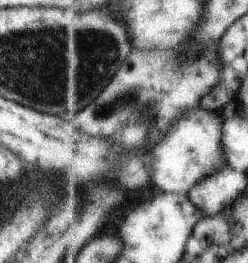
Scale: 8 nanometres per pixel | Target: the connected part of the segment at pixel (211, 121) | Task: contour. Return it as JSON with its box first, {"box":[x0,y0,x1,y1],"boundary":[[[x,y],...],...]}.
{"box":[150,110,226,195],"boundary":[[[197,110],[187,118],[175,121],[166,137],[150,152],[154,158],[151,174],[155,186],[159,186],[161,192],[189,195],[199,181],[222,170],[226,160],[222,138],[221,120],[207,110]]]}

